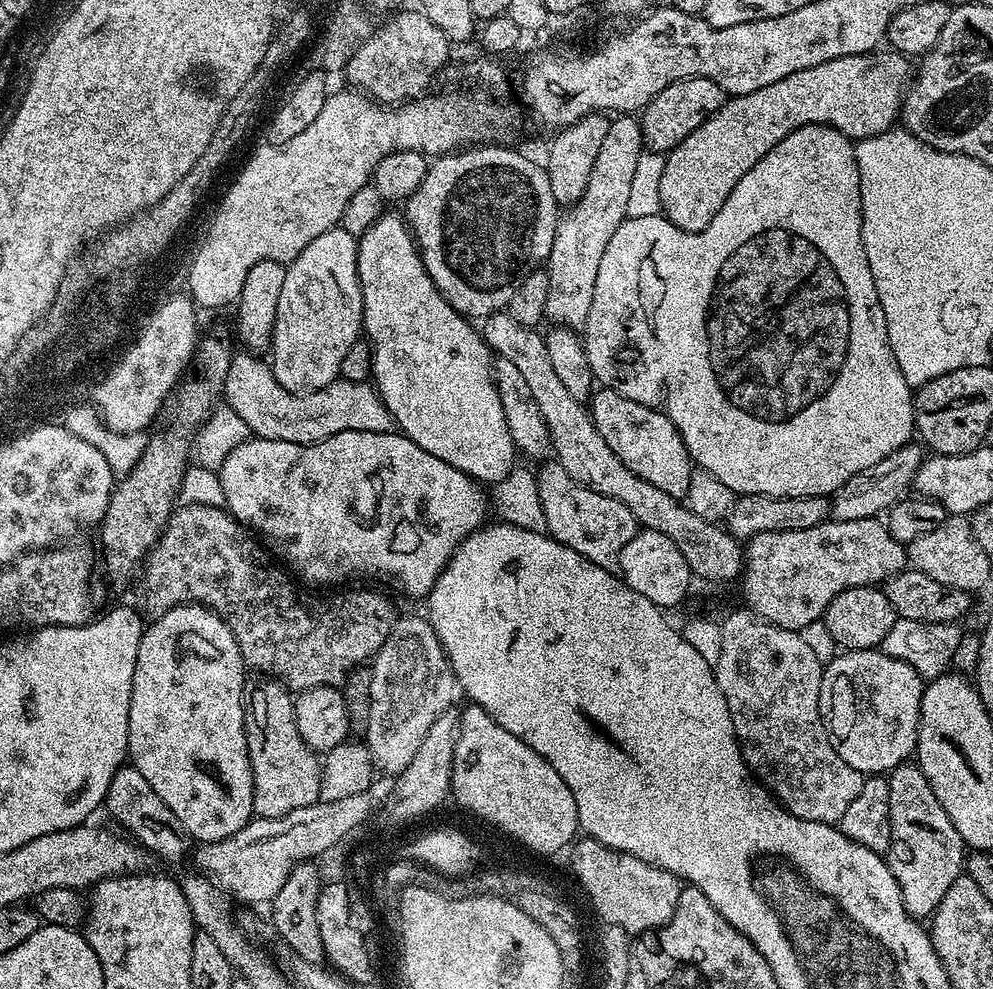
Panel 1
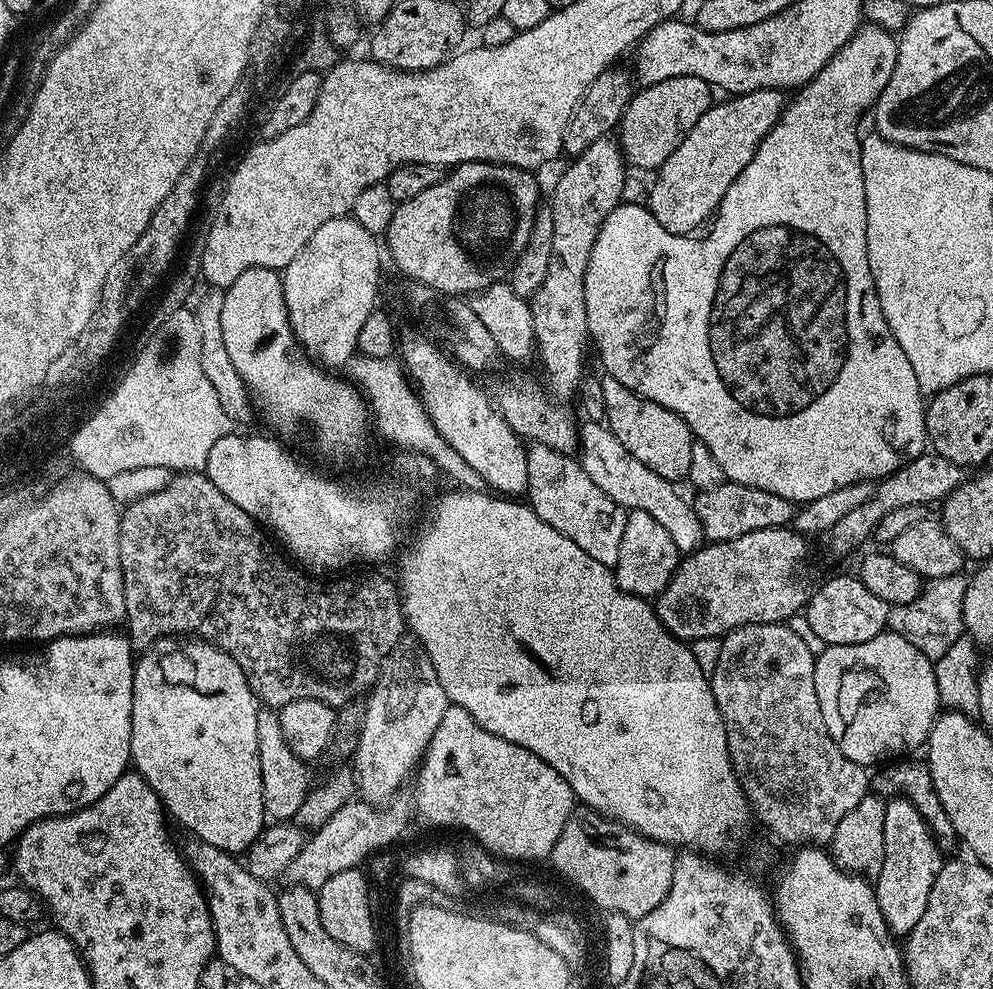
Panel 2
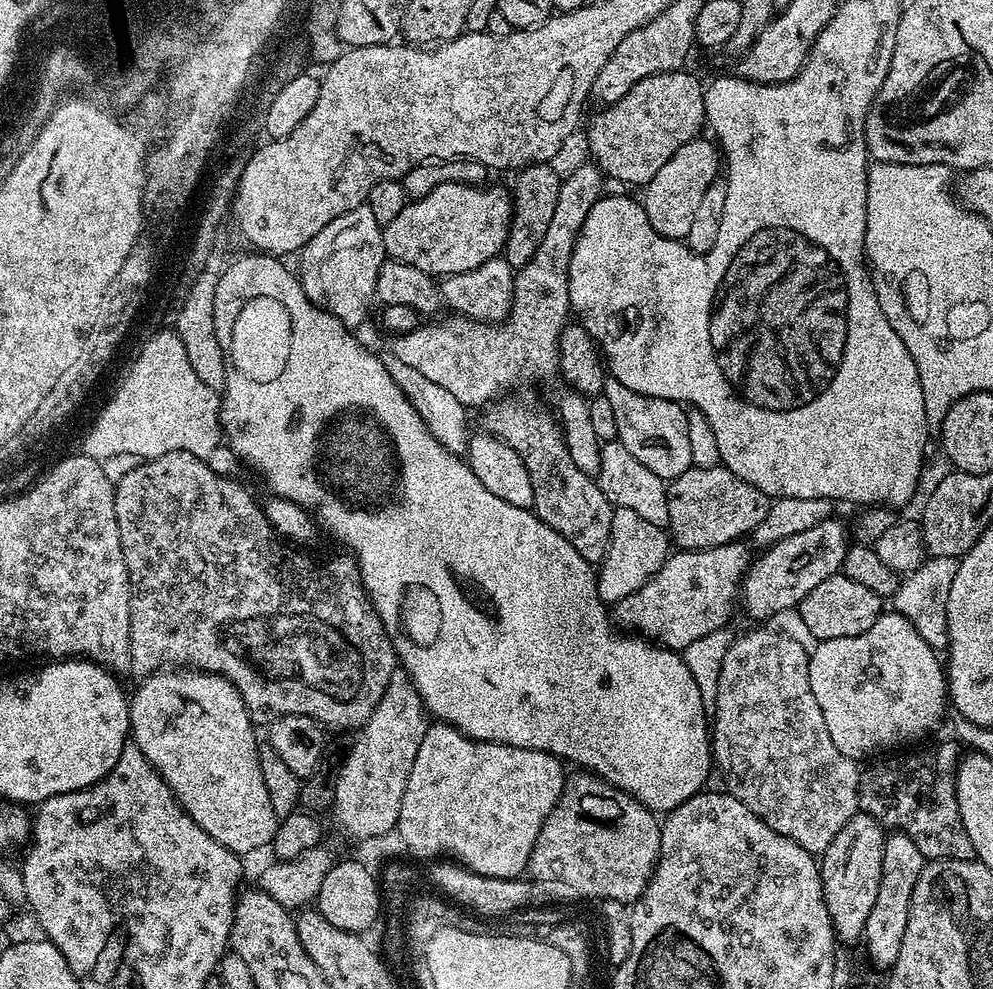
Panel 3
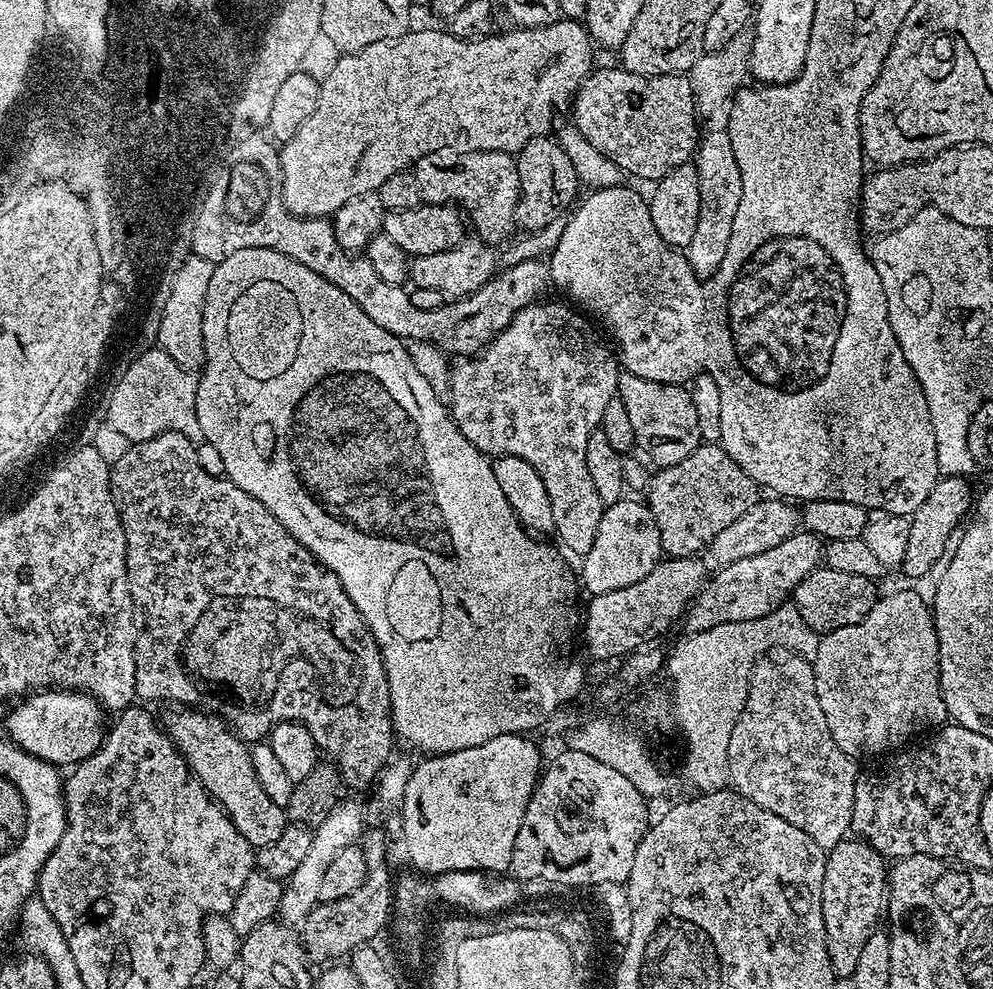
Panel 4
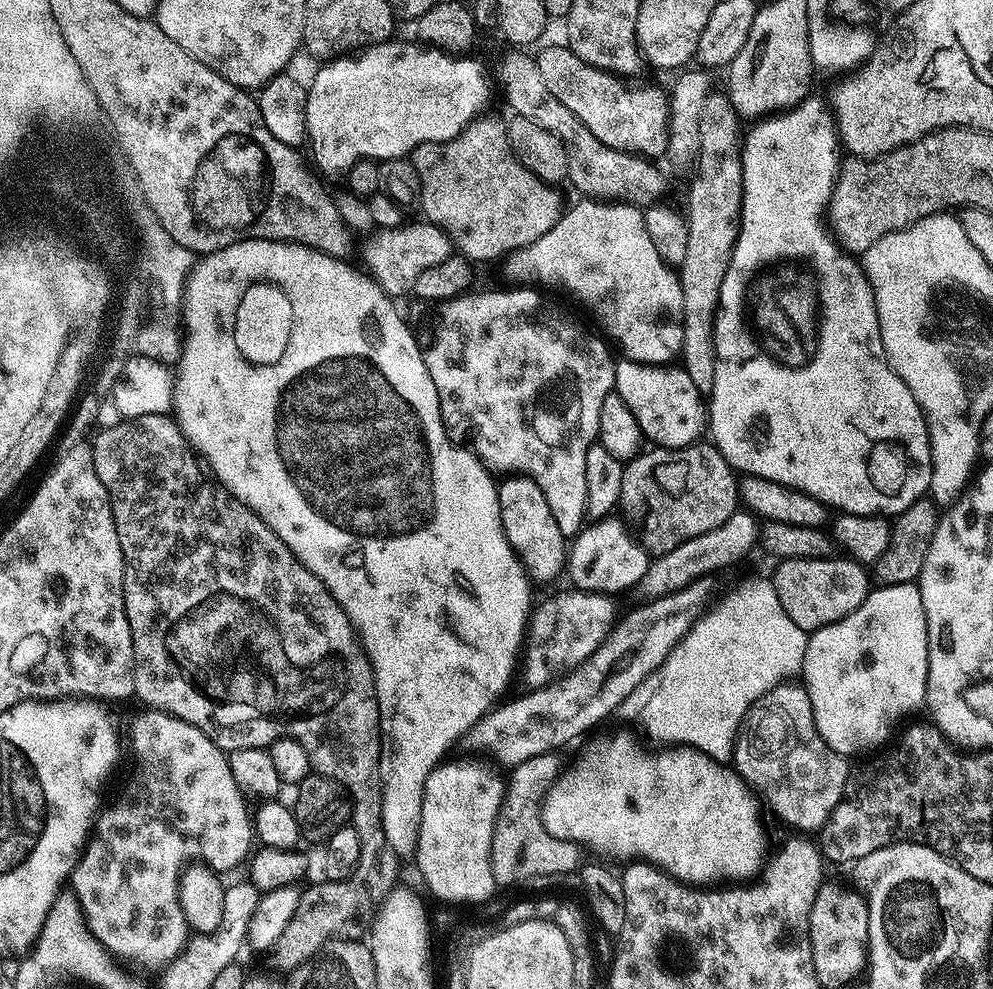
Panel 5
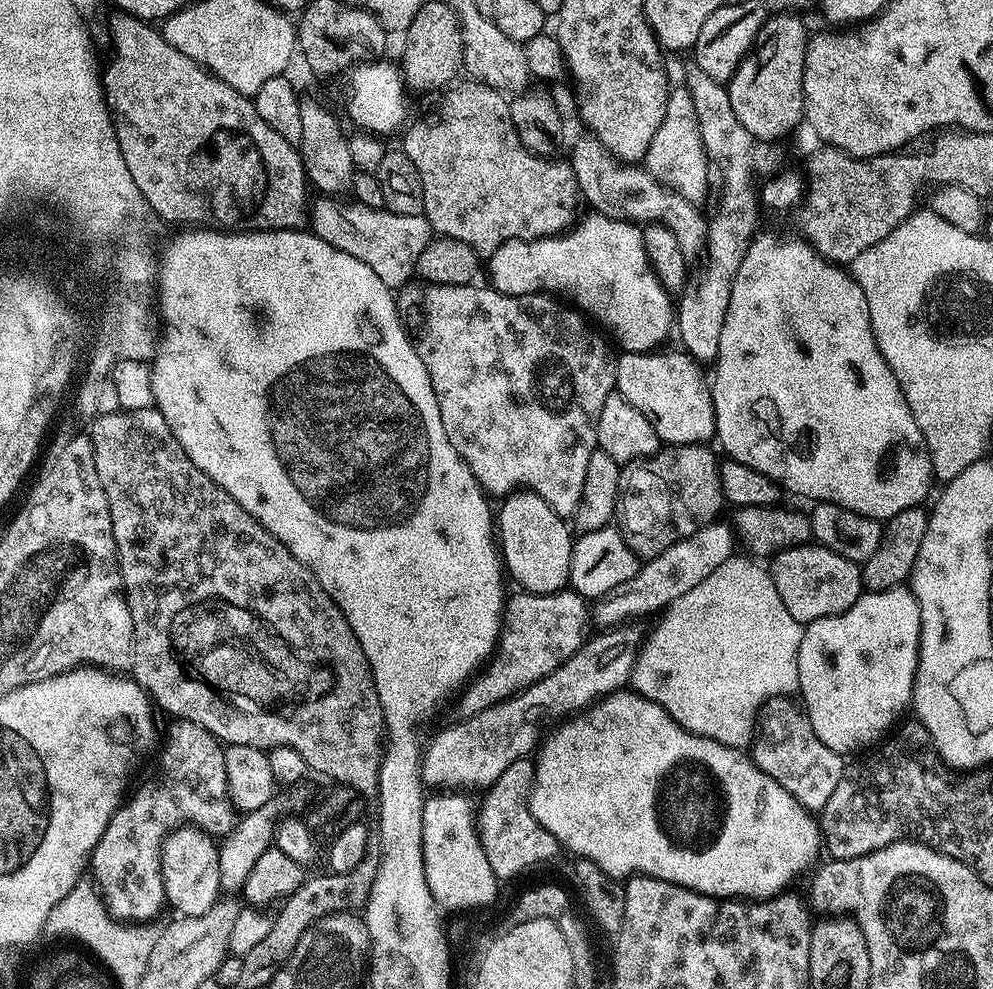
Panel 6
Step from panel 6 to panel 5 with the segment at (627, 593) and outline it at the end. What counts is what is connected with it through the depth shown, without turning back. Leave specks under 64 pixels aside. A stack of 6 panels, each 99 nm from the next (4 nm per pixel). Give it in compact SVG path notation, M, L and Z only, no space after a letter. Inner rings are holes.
M737 510L718 526L718 530L710 530L706 534L698 534L698 538L690 538L682 542L682 546L674 546L666 554L655 557L649 563L646 574L641 578L639 587L644 588L645 597L655 598L665 596L671 592L682 590L690 586L703 576L716 576L723 568L744 560L752 552L752 547L757 547L762 536L762 524L756 516L747 510Z

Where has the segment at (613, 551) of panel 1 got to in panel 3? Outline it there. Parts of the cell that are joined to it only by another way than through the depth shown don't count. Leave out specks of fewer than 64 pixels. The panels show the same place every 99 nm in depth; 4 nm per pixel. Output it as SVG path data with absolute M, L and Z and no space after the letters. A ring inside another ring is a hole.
M501 398L491 401L483 409L484 424L483 431L489 432L492 436L497 436L506 446L510 446L522 458L526 470L530 474L530 482L534 486L534 502L532 508L546 526L558 530L582 558L589 560L594 566L599 565L604 559L604 551L608 548L610 540L610 522L614 505L602 494L599 484L593 477L582 474L578 466L574 466L574 458L570 458L570 450L564 441L564 429L560 427L557 417L553 415L547 407L539 408L536 404L527 404L524 400L508 400L512 398Z

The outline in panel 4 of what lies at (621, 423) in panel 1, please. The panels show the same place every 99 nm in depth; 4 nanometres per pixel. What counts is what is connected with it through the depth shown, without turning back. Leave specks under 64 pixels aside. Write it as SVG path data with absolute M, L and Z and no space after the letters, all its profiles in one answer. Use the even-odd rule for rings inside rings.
M620 373L618 399L626 406L630 427L634 430L635 447L641 448L656 463L657 469L682 462L702 441L698 430L698 410L694 410L691 391L671 382L650 382L638 374Z

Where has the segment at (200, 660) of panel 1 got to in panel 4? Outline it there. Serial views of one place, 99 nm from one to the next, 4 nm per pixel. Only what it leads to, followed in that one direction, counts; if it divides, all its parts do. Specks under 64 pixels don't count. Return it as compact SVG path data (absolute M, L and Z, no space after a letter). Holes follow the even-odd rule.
M185 707L172 711L176 712L169 714L166 731L192 772L204 783L204 789L227 812L242 838L246 838L253 849L270 846L270 842L275 842L286 827L286 812L281 805L274 803L266 790L262 790L258 774L254 772L249 745L219 715Z

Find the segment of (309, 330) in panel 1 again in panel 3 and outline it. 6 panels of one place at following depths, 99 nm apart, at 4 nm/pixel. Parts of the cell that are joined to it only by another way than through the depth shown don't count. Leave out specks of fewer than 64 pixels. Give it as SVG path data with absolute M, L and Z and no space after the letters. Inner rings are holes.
M365 202L359 204L354 210L334 218L310 242L301 248L298 253L300 259L300 268L298 267L298 279L306 298L311 304L324 312L336 316L350 330L356 330L356 327L364 320L364 315L368 312L368 303L373 303L376 295L376 278L378 270L384 264L386 253L384 250L384 230L376 218L370 206Z

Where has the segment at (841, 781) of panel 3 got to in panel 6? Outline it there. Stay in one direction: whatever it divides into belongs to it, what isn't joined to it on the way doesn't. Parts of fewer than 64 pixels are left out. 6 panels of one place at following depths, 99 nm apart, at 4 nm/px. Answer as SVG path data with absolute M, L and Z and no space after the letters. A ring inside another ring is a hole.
M787 696L770 698L760 708L750 743L750 759L762 774L772 778L801 808L812 814L819 813L830 794L838 790L838 778L842 778L846 763L845 757L830 750L830 746L814 734L808 713Z

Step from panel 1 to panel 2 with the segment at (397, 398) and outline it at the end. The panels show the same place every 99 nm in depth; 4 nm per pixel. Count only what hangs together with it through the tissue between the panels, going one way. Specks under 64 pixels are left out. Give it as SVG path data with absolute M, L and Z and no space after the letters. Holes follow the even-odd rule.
M419 339L405 344L403 341L402 365L438 434L468 466L482 474L489 489L500 494L523 493L528 487L528 453L516 431L505 422L499 407L493 401L491 404L487 394L472 381L475 379L439 344Z

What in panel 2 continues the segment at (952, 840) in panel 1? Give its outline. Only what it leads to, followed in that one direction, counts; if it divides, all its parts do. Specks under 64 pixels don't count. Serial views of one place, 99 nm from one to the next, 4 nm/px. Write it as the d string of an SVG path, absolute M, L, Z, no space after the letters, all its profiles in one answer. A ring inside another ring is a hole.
M903 798L887 801L882 838L886 838L886 858L882 858L882 870L874 878L876 897L888 923L888 931L897 938L904 938L914 926L918 926L926 911L926 902L930 902L930 890L934 890L934 882L942 867L942 849L922 814Z

